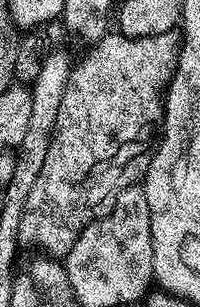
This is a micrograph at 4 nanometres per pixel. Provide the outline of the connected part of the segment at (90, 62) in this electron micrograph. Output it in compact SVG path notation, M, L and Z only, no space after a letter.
M111 30L104 34L100 40L94 41L91 48L83 56L83 61L76 63L69 74L69 82L65 86L65 98L61 98L61 110L57 114L55 133L51 136L49 154L45 154L45 166L41 166L41 174L37 174L37 182L33 182L33 190L29 190L29 198L23 207L23 217L19 223L20 245L31 248L43 247L48 257L65 258L69 250L77 242L79 233L90 226L94 220L108 216L113 210L115 200L126 188L134 188L147 175L151 159L159 146L161 129L163 127L163 113L165 111L165 93L167 85L175 76L175 67L179 61L179 50L181 47L181 36L178 31L166 32L165 34L153 34L149 38L129 38L118 30Z

